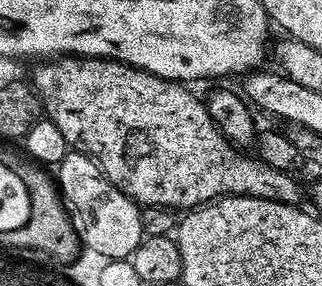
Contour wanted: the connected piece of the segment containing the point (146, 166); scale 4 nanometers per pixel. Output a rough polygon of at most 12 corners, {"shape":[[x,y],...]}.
{"shape":[[112,58],[30,77],[47,121],[141,207],[297,205],[187,85]]}

